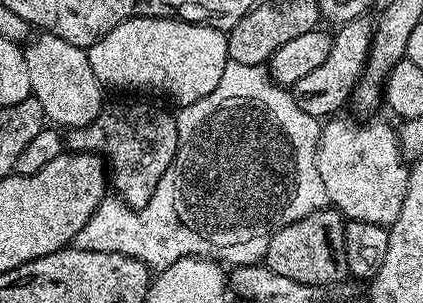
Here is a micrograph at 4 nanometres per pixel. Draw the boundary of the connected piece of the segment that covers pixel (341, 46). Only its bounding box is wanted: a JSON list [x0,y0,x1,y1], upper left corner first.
[291,17,374,117]

